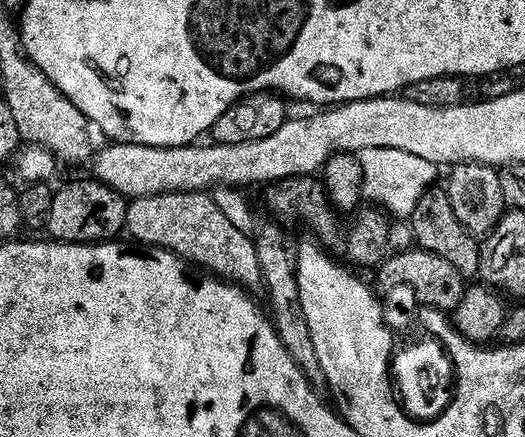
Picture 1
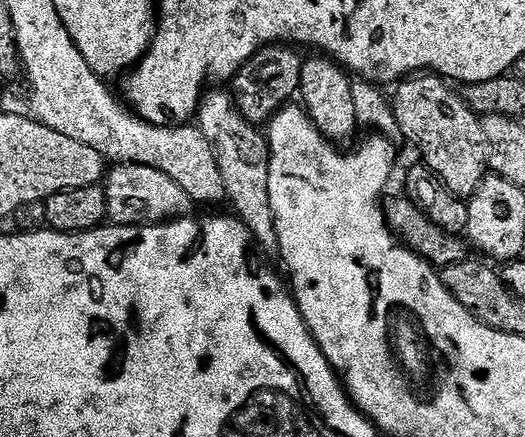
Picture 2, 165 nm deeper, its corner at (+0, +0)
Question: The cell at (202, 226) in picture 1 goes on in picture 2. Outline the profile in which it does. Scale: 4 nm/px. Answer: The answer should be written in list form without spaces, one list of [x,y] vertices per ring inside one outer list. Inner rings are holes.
[[[117,163],[107,169],[102,187],[106,194],[108,220],[113,225],[138,228],[142,224],[166,224],[187,217],[191,213],[188,211],[194,208],[194,201],[178,182],[174,182],[174,178],[166,178],[162,170],[150,166]]]

